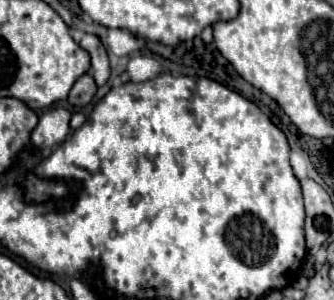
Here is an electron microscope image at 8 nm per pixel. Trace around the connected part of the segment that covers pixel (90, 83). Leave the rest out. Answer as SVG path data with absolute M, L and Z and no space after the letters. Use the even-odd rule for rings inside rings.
M83 75L83 77L79 77L77 83L73 85L67 101L69 101L71 105L75 105L75 107L85 107L85 105L93 99L95 91L97 91L97 85L95 85L93 77L91 77L91 75Z

